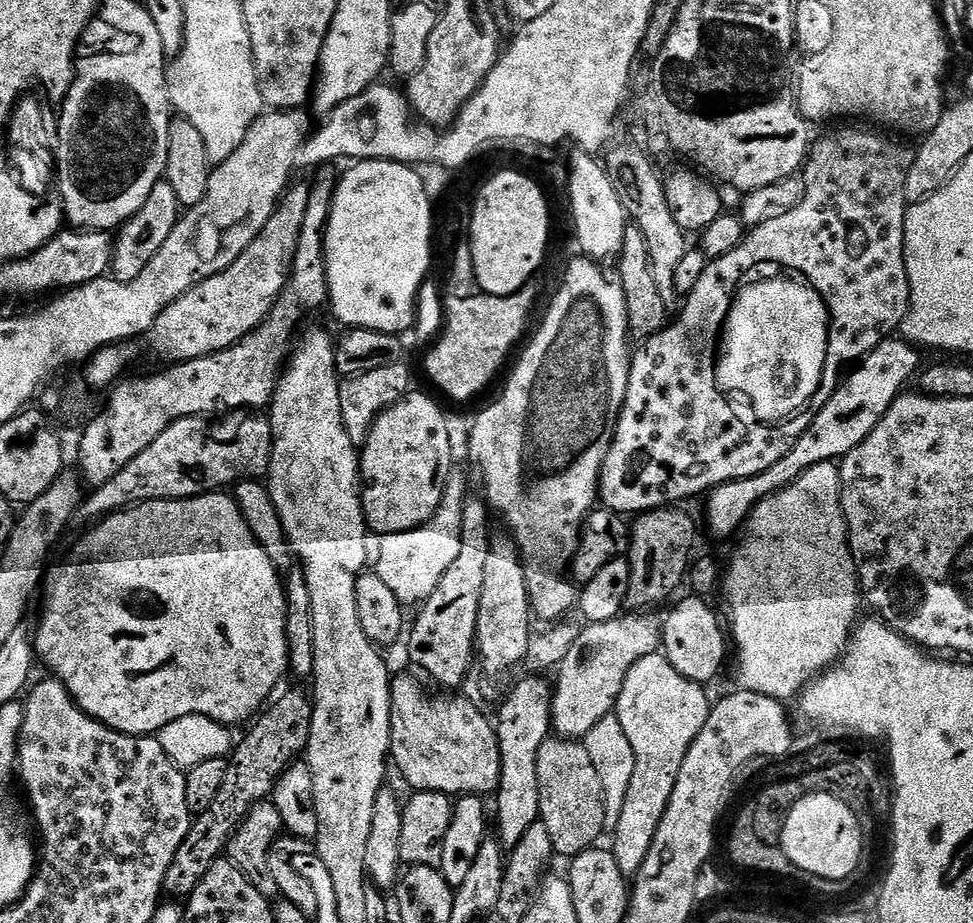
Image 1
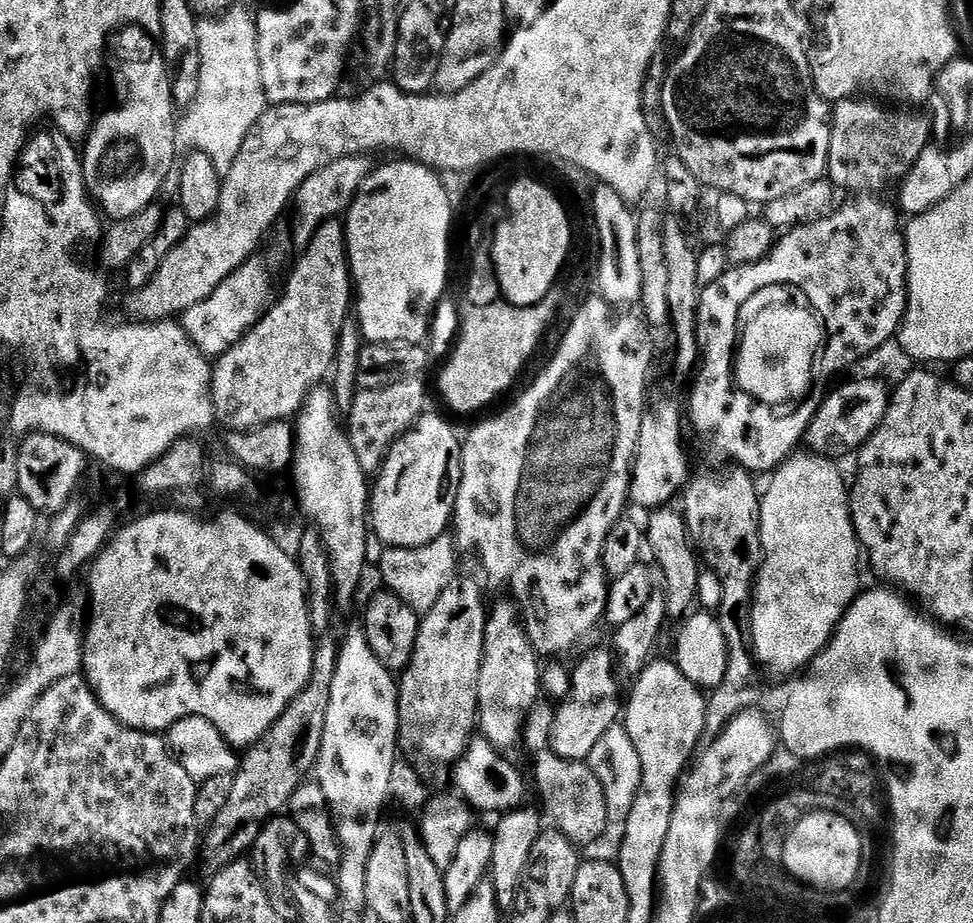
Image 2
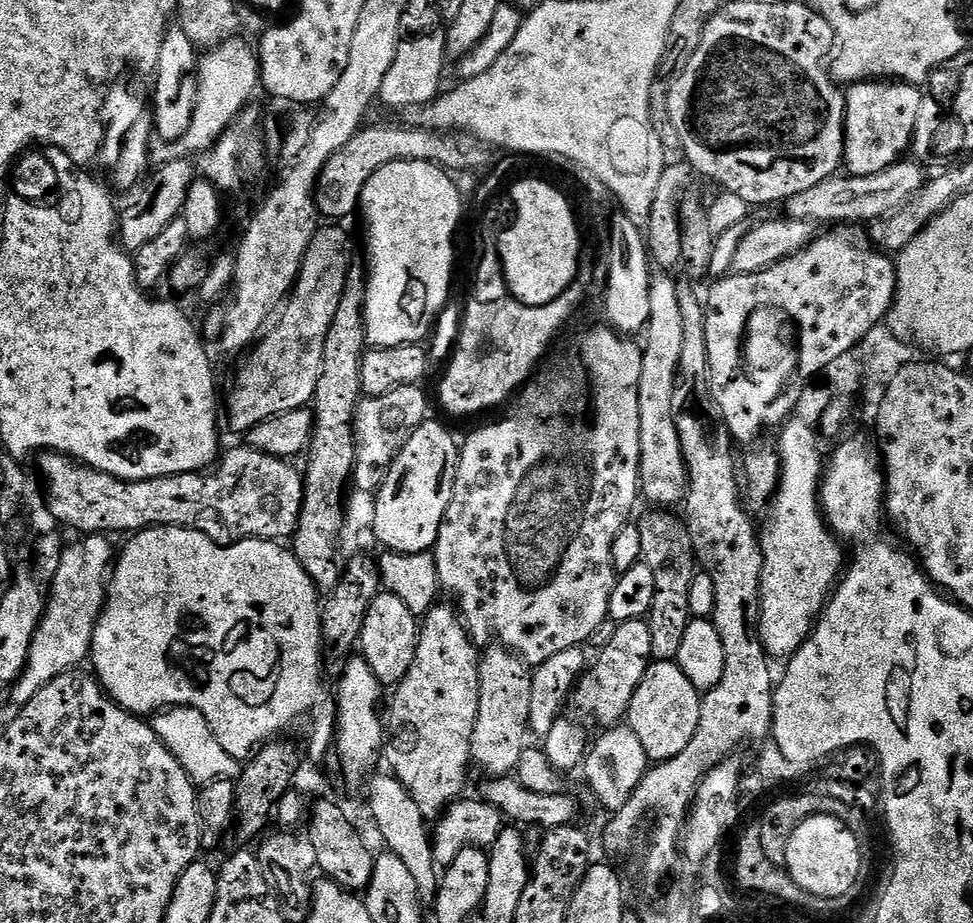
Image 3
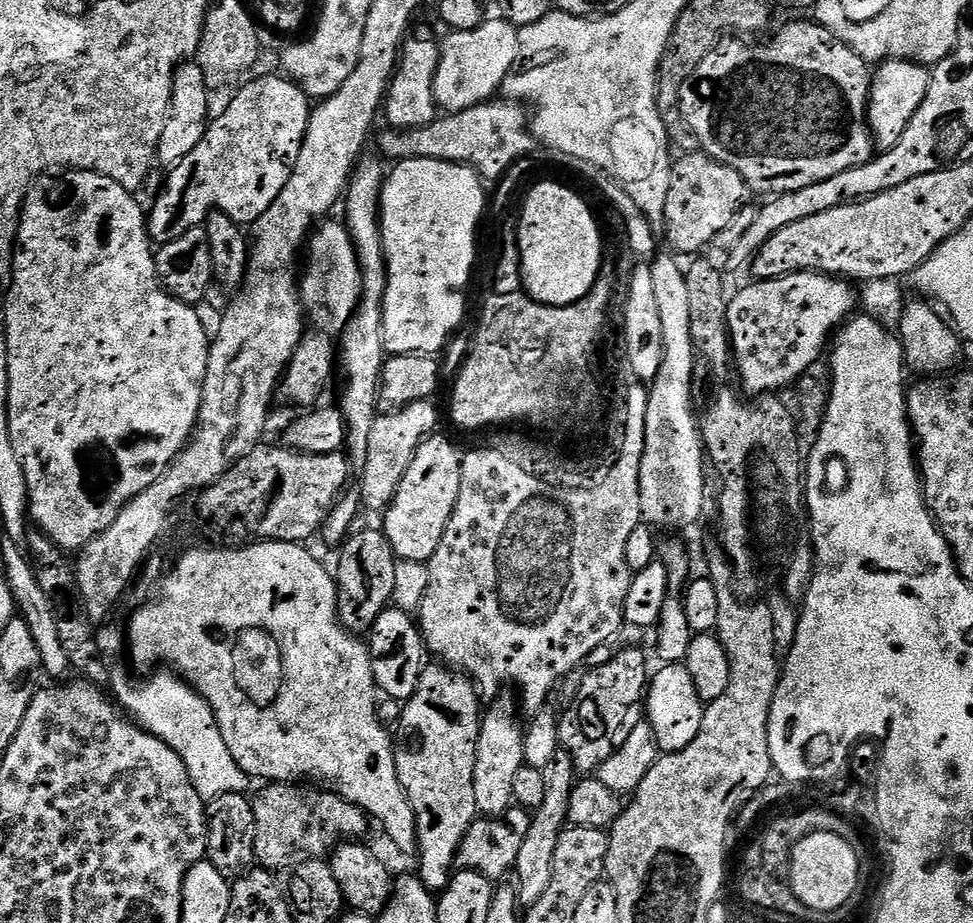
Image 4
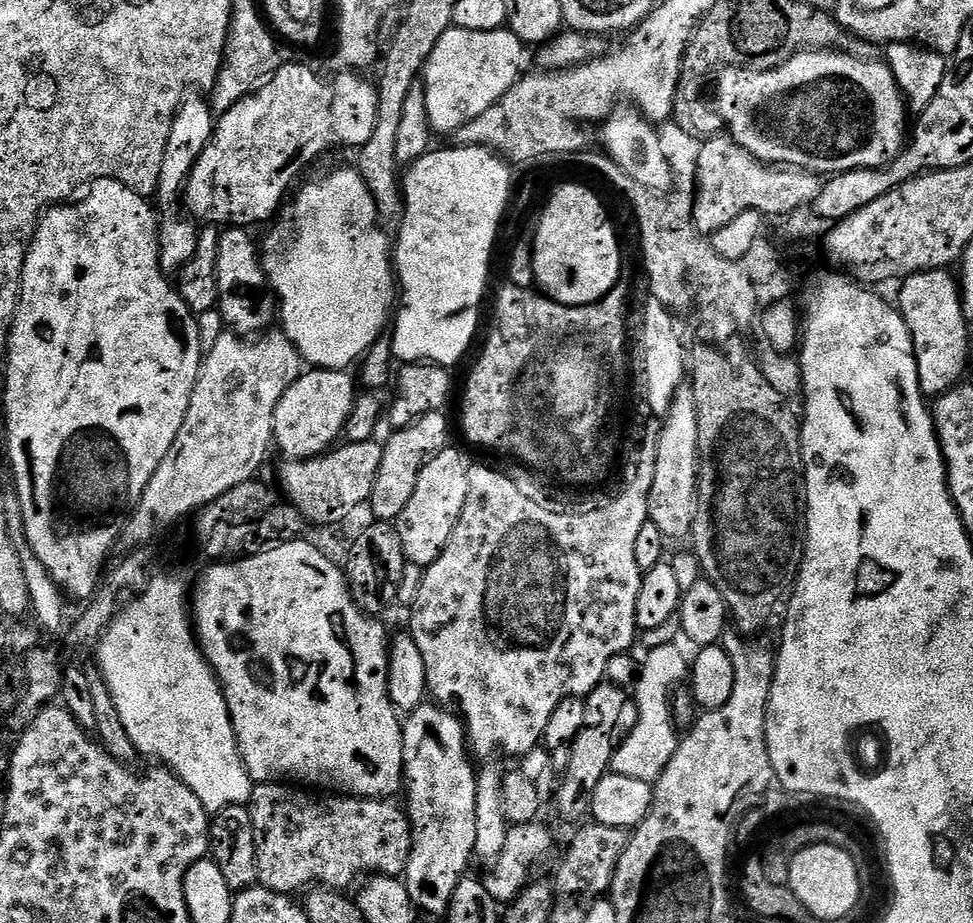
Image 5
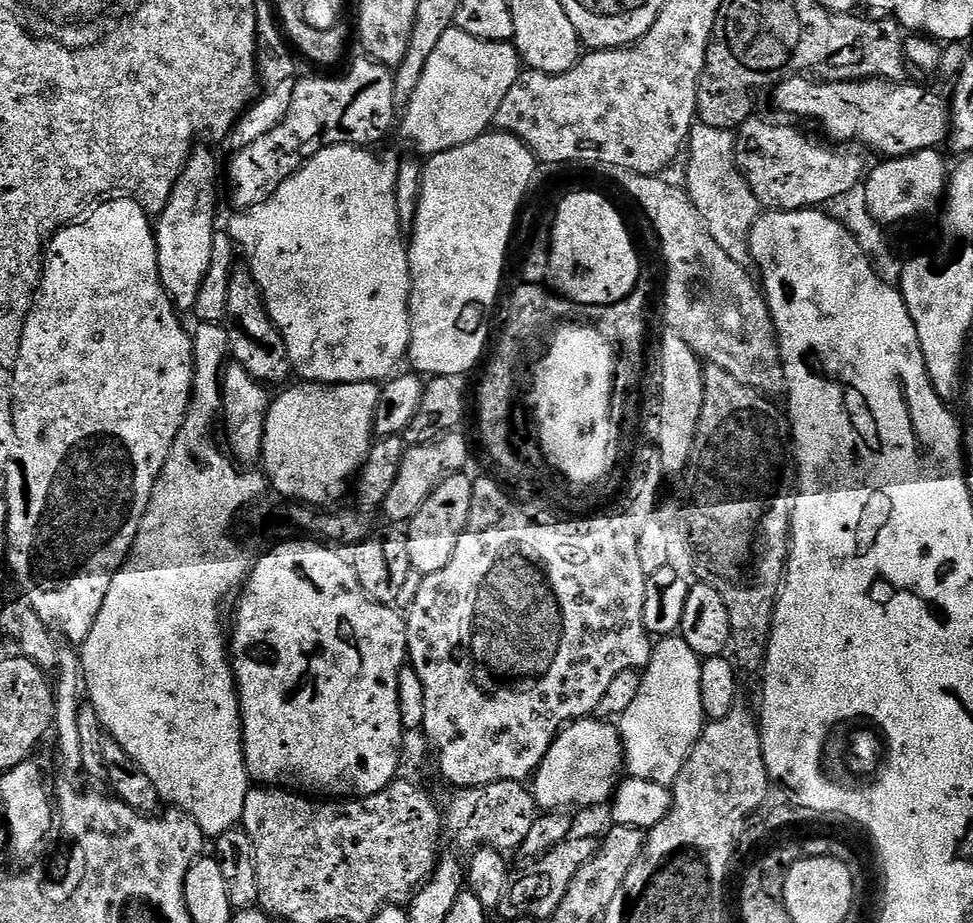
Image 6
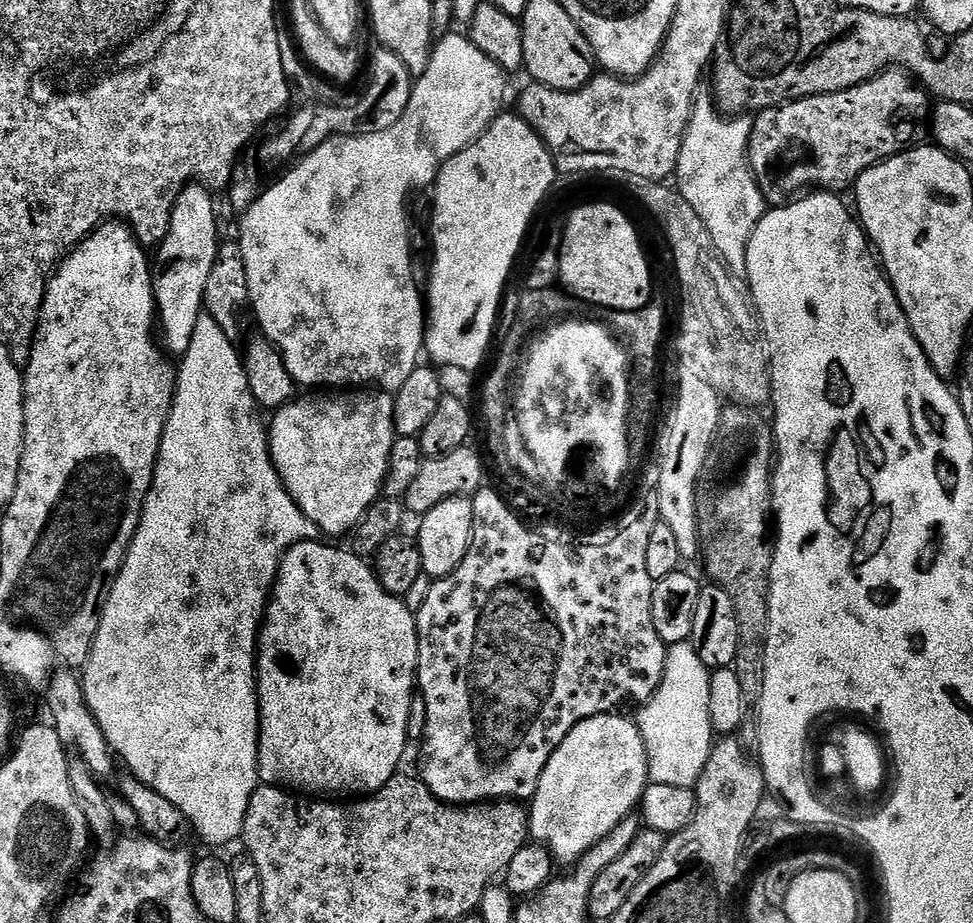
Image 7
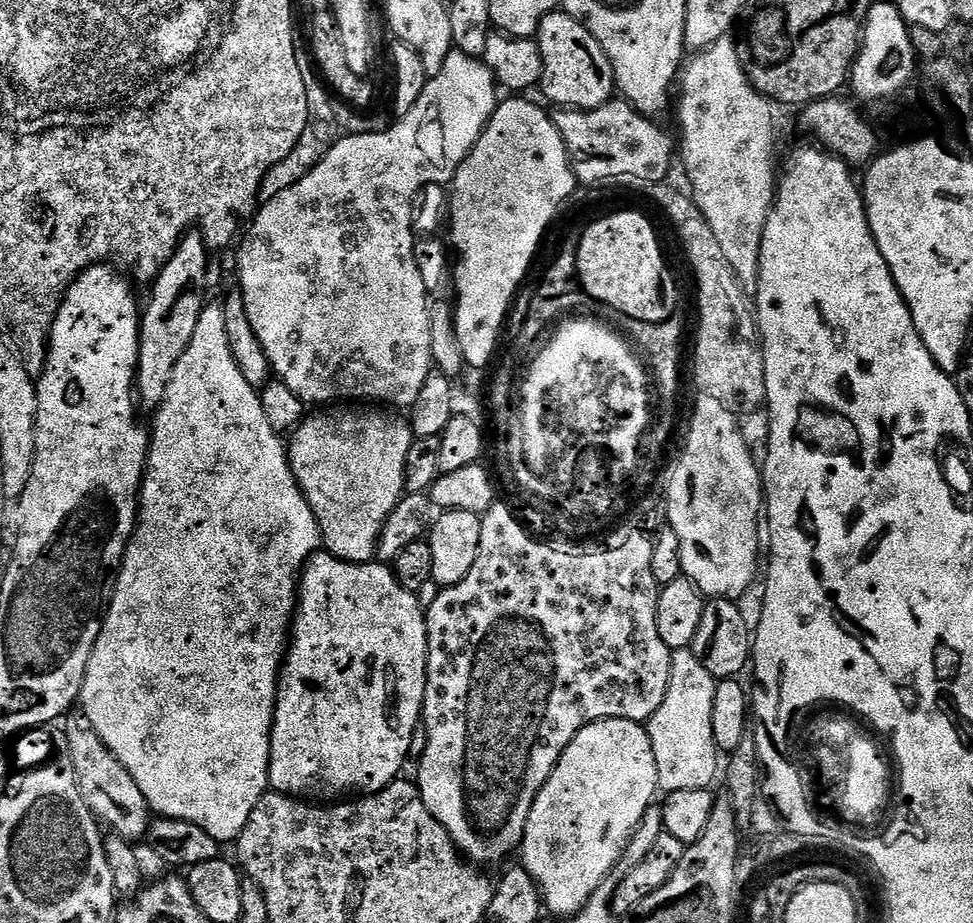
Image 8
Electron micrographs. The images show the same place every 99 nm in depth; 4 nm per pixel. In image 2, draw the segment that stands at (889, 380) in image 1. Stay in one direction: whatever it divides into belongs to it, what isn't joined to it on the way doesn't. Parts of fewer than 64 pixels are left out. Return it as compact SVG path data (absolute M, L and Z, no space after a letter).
M849 379L849 384L836 388L824 401L819 401L816 416L810 422L806 444L812 452L839 458L847 452L855 453L874 434L888 409L889 389L884 389L879 379Z

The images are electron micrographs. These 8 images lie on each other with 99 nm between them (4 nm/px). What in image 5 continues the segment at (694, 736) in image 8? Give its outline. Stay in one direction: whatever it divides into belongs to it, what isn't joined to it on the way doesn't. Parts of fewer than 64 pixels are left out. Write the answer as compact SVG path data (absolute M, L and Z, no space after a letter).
M660 644L644 660L640 668L640 681L636 684L636 725L632 733L617 743L612 754L611 771L626 774L626 778L638 778L652 784L666 770L670 758L674 758L678 743L678 725L672 715L670 697L675 684L685 683L690 672L689 657L684 657L672 644Z

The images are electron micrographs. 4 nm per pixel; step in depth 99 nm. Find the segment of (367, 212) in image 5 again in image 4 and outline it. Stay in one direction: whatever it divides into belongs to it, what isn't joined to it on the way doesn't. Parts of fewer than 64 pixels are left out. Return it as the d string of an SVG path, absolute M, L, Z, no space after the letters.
M324 222L319 225L313 231L307 245L306 245L306 264L308 260L308 269L303 269L302 272L302 279L300 282L300 299L307 311L309 313L312 312L316 316L321 316L322 319L324 319L323 327L327 329L329 333L332 334L340 334L343 332L344 328L348 325L348 320L353 316L354 313L356 313L356 307L358 306L358 302L360 301L360 295L362 294L362 274L360 273L360 267L358 266L358 258L356 257L356 251L354 250L354 246L352 245L352 235L348 233L347 227L343 223L340 224L328 224L332 222Z

